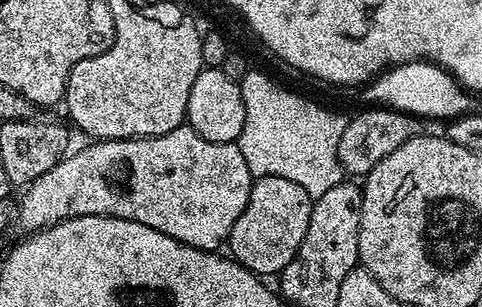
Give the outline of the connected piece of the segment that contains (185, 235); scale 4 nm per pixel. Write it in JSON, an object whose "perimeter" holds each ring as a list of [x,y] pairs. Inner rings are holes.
{"perimeter":[[[181,125],[175,127],[170,133],[151,135],[145,139],[101,139],[89,142],[87,145],[89,147],[84,147],[81,151],[74,152],[75,150],[73,150],[71,153],[65,154],[64,158],[58,161],[58,165],[54,165],[54,169],[42,173],[42,177],[38,177],[33,183],[27,184],[25,191],[28,192],[21,197],[20,203],[18,199],[16,211],[16,221],[25,227],[25,232],[31,233],[40,231],[43,227],[53,227],[55,223],[60,223],[63,219],[73,219],[79,215],[116,215],[120,219],[133,219],[142,225],[150,225],[150,229],[158,229],[191,247],[197,247],[203,251],[216,251],[219,248],[219,243],[221,246],[227,240],[230,229],[234,225],[234,221],[238,221],[242,209],[246,209],[246,201],[250,197],[254,177],[246,165],[246,159],[242,157],[239,142],[211,143],[206,141],[206,137],[202,137],[192,127]]]}

